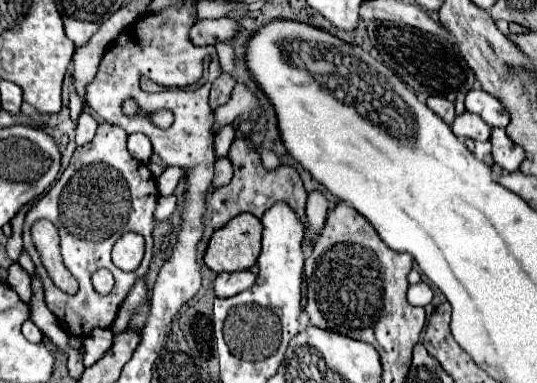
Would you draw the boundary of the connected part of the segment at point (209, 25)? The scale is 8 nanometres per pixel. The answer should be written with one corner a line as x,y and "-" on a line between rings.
200,19
190,29
190,41
198,47
214,45
218,41
232,39
238,31
238,23
232,19

